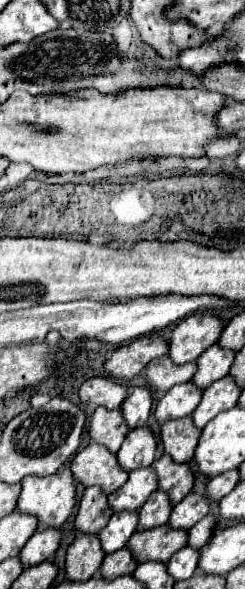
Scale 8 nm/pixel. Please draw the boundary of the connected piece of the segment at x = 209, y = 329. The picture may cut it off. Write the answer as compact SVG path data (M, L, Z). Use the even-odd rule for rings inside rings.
M194 313L182 319L168 339L170 359L174 359L176 365L196 361L202 351L218 341L222 327L220 317L214 313Z

